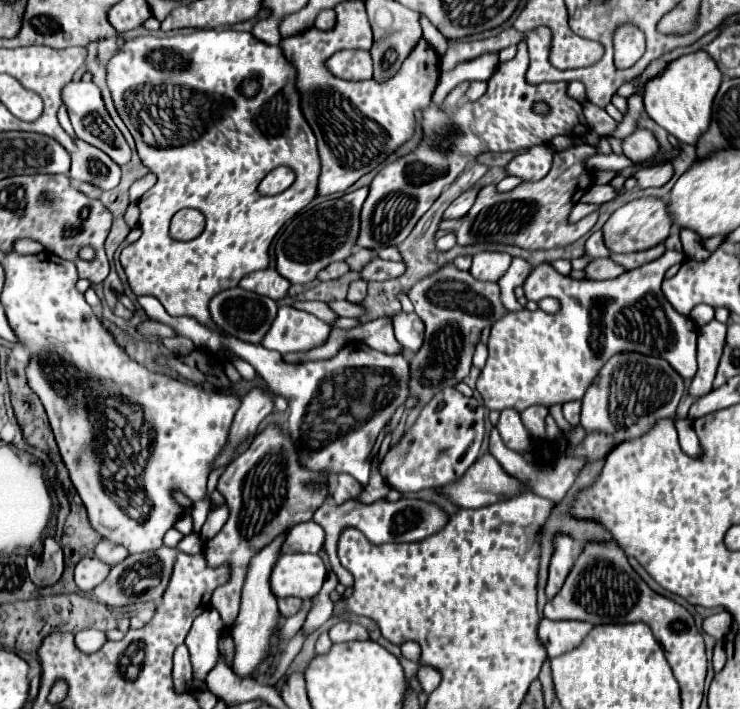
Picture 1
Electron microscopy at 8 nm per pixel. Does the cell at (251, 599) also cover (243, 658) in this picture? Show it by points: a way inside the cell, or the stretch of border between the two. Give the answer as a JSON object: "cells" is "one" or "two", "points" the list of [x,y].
{"cells":"one","points":[[245,625]]}

